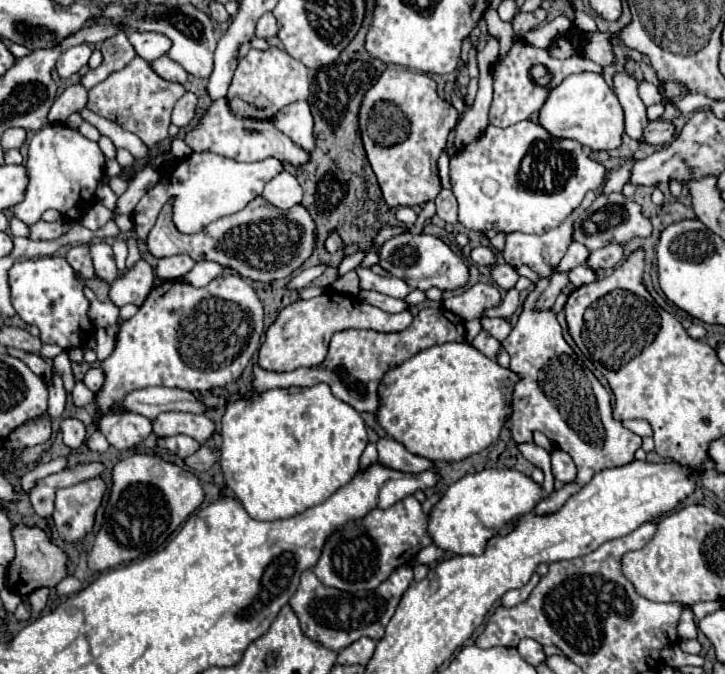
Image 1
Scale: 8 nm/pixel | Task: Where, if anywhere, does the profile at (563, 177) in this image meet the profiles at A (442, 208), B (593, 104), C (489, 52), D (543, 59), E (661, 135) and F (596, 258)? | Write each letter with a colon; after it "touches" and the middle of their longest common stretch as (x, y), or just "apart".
A: touches (457, 205)
B: touches (564, 137)
C: touches (475, 138)
D: touches (508, 125)
E: apart
F: apart

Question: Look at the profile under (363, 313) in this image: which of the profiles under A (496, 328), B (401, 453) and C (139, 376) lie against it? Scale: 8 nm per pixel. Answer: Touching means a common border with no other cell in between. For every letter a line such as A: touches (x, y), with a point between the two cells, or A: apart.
A: apart
B: apart
C: touches (260, 342)

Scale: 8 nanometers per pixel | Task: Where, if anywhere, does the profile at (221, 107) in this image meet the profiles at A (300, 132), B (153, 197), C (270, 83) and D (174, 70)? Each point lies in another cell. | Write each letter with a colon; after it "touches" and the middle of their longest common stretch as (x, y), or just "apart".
A: touches (287, 136)
B: touches (236, 159)
C: touches (243, 117)
D: apart

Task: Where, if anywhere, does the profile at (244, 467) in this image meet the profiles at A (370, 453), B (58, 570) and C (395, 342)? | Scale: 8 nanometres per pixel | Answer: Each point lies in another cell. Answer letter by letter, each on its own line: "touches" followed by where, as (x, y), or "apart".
A: touches (361, 454)
B: apart
C: touches (311, 386)

